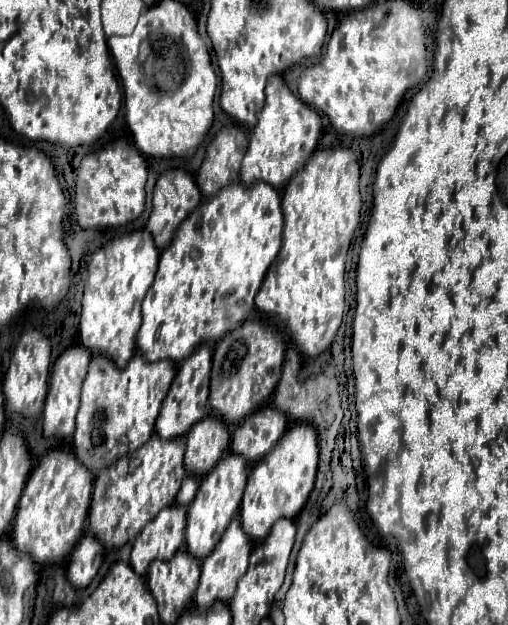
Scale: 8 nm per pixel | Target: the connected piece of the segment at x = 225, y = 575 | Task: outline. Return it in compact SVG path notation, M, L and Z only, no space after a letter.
M234 517L228 525L228 529L224 531L220 543L214 547L214 551L202 561L202 575L200 575L200 583L196 589L196 597L194 603L198 607L210 607L214 601L230 601L230 597L236 591L236 585L240 581L240 577L246 573L248 569L248 557L252 553L252 543L250 539L246 539L242 525L238 523L238 517Z

